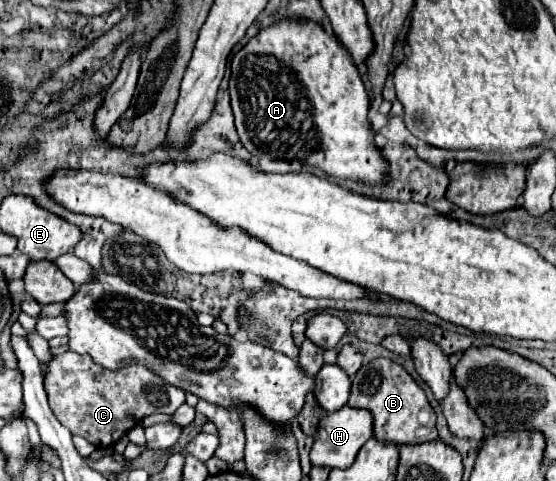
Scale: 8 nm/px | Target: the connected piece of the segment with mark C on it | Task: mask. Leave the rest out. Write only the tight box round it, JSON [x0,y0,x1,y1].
[45,351,185,447]

